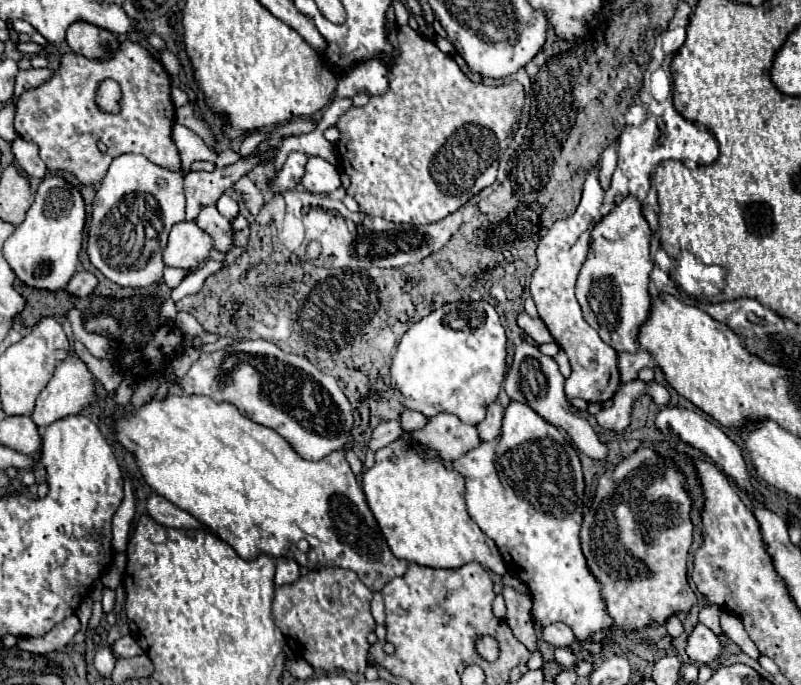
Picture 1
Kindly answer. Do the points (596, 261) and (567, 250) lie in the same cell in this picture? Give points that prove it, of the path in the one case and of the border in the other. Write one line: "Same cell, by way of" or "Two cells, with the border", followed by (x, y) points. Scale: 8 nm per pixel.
Two cells, with the border (603, 217), (592, 229), (590, 248), (577, 278), (575, 294), (582, 308), (584, 319), (592, 329), (598, 332), (602, 341), (604, 341)

